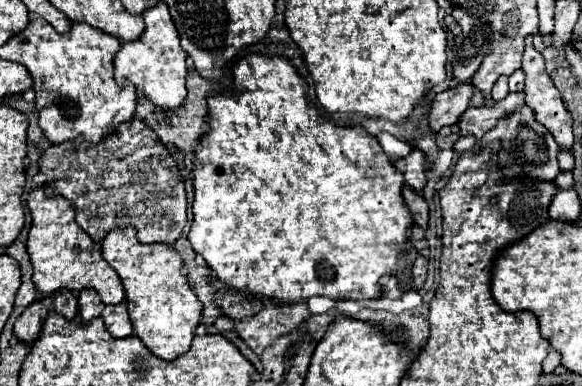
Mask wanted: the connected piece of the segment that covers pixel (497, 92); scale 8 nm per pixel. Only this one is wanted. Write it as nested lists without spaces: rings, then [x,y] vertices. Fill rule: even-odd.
[[[500,76],[500,78],[496,80],[494,88],[492,88],[492,98],[498,102],[498,100],[506,98],[506,94],[508,94],[508,78],[506,78],[506,76]]]

